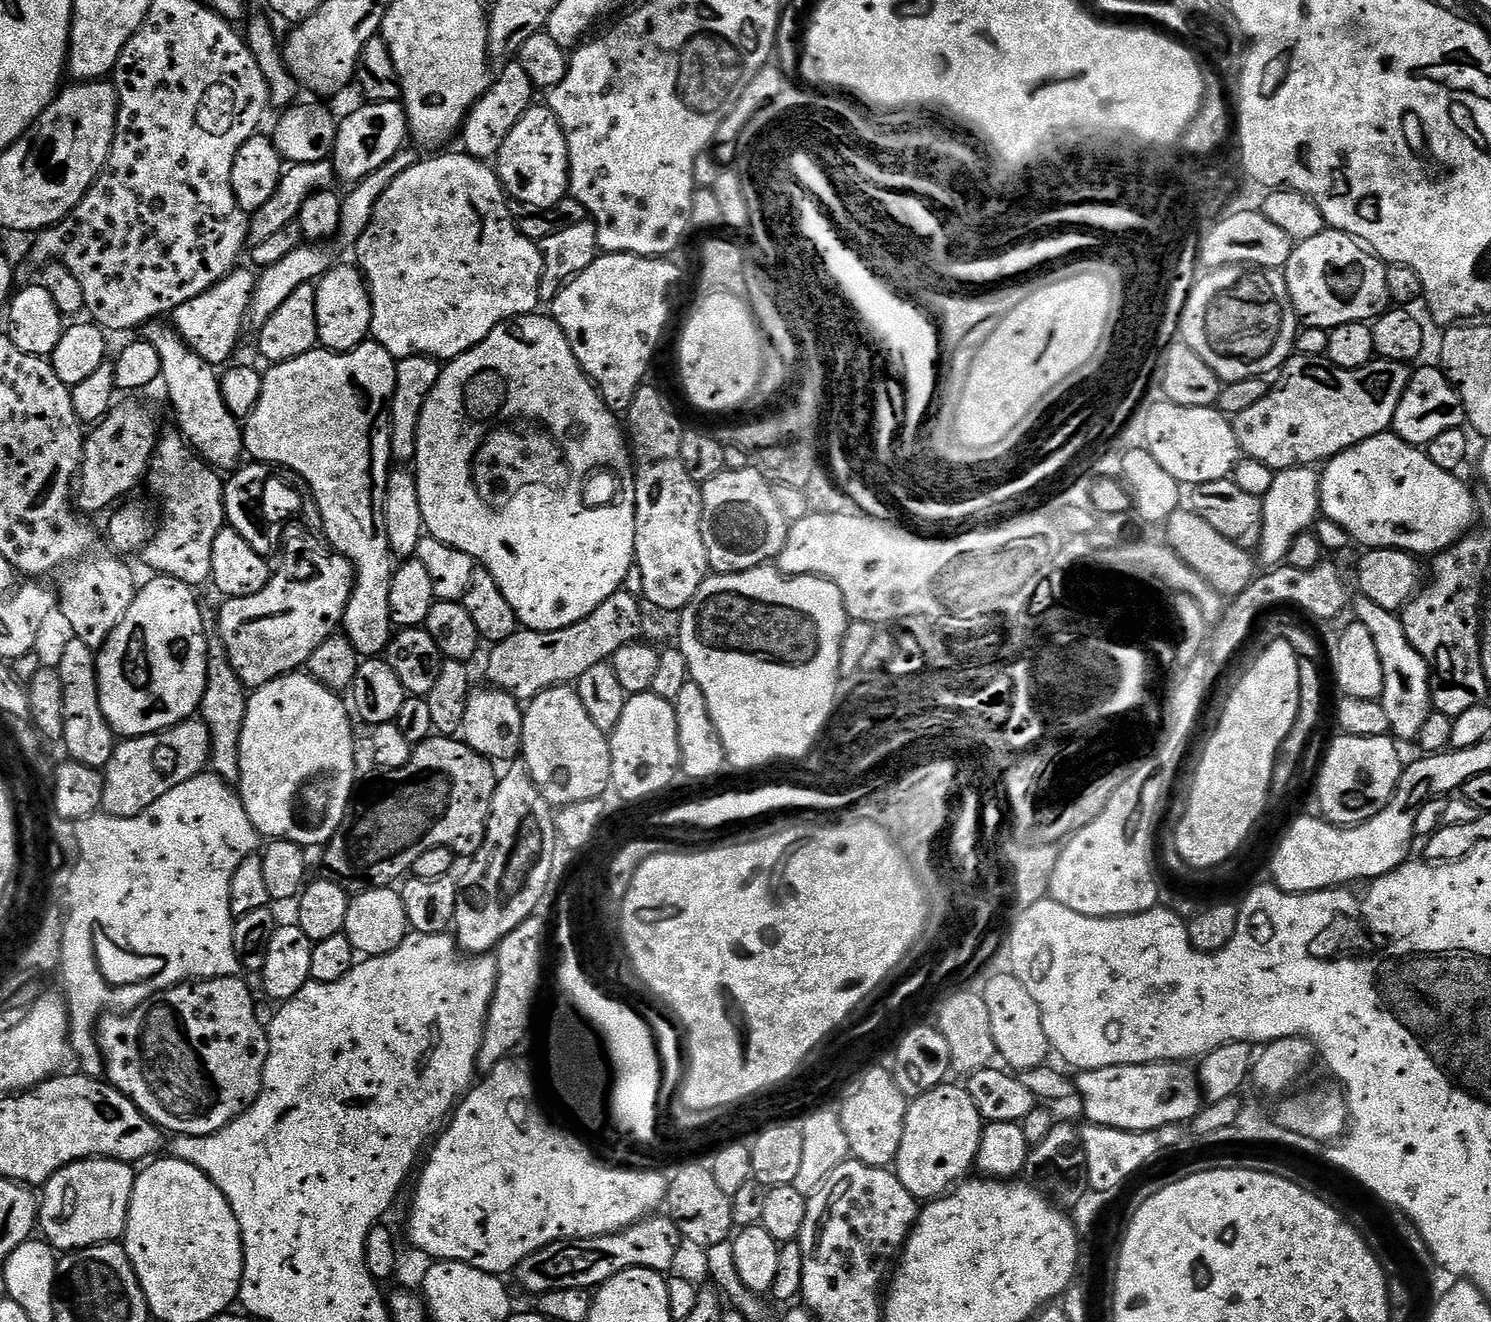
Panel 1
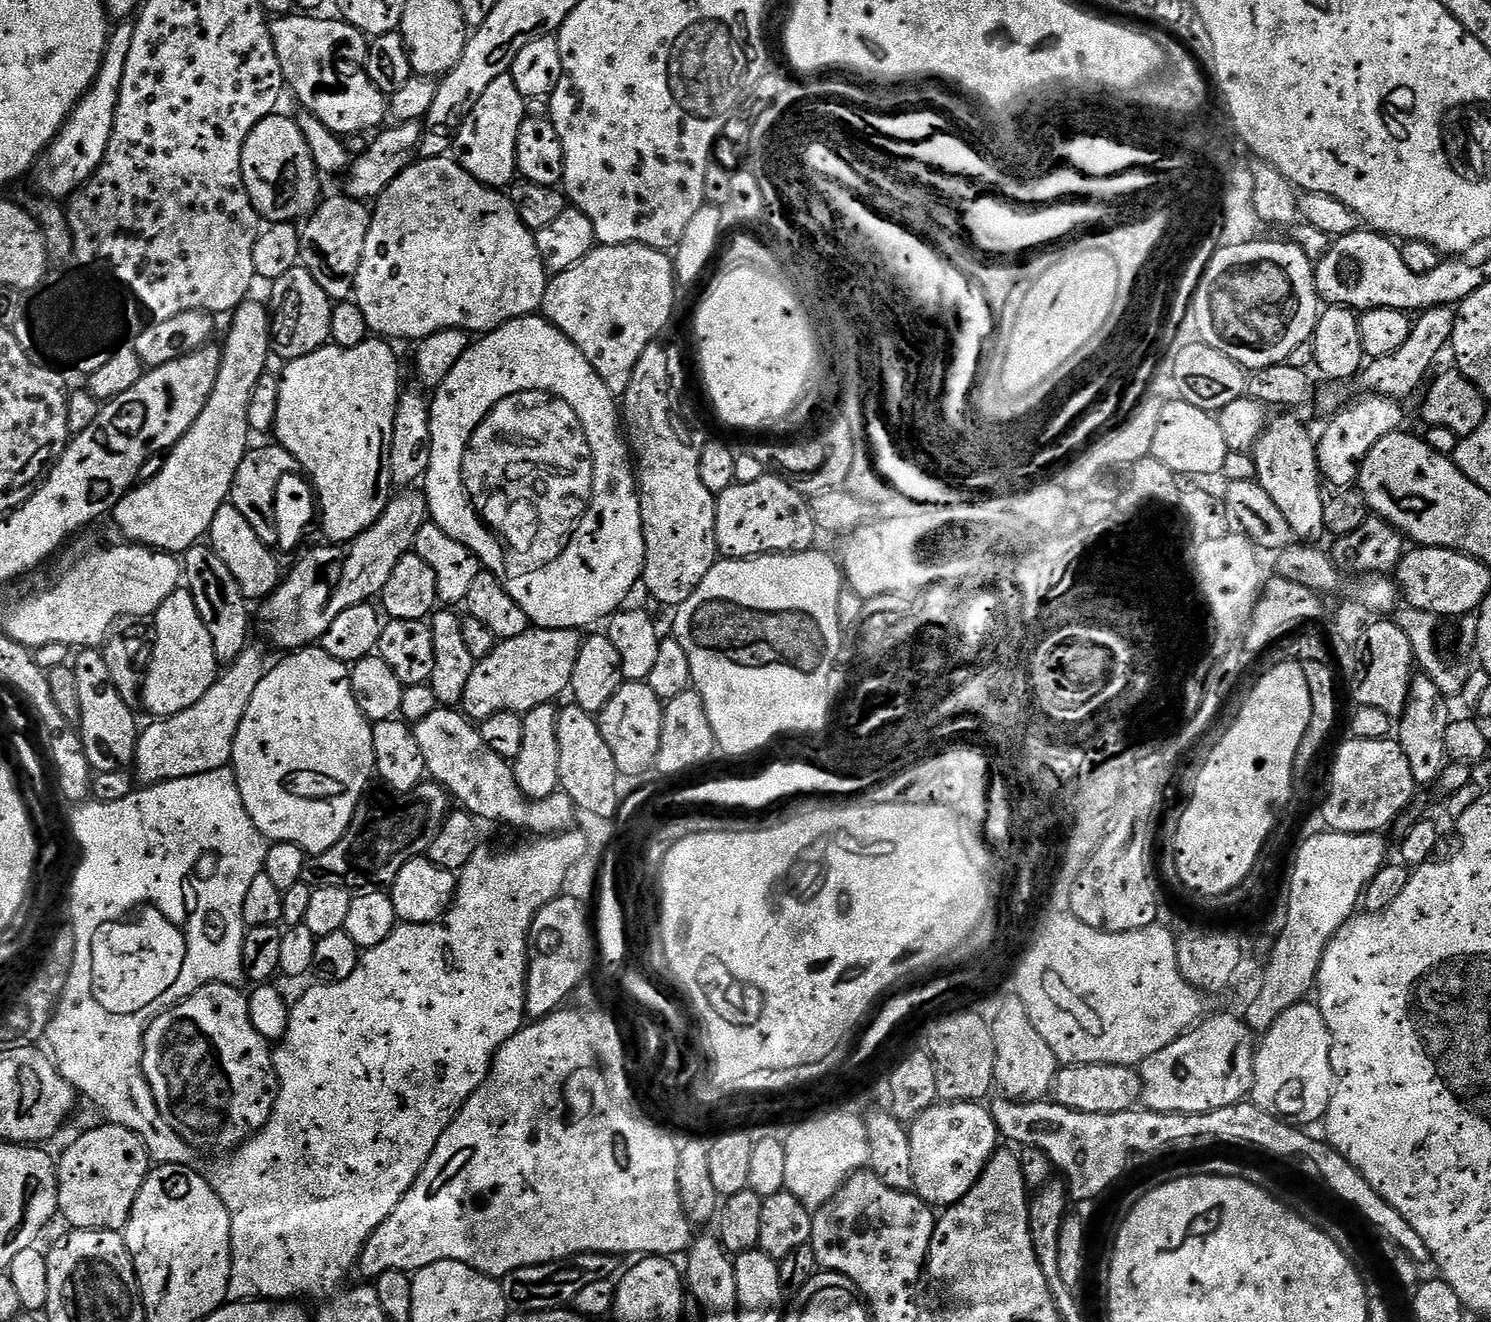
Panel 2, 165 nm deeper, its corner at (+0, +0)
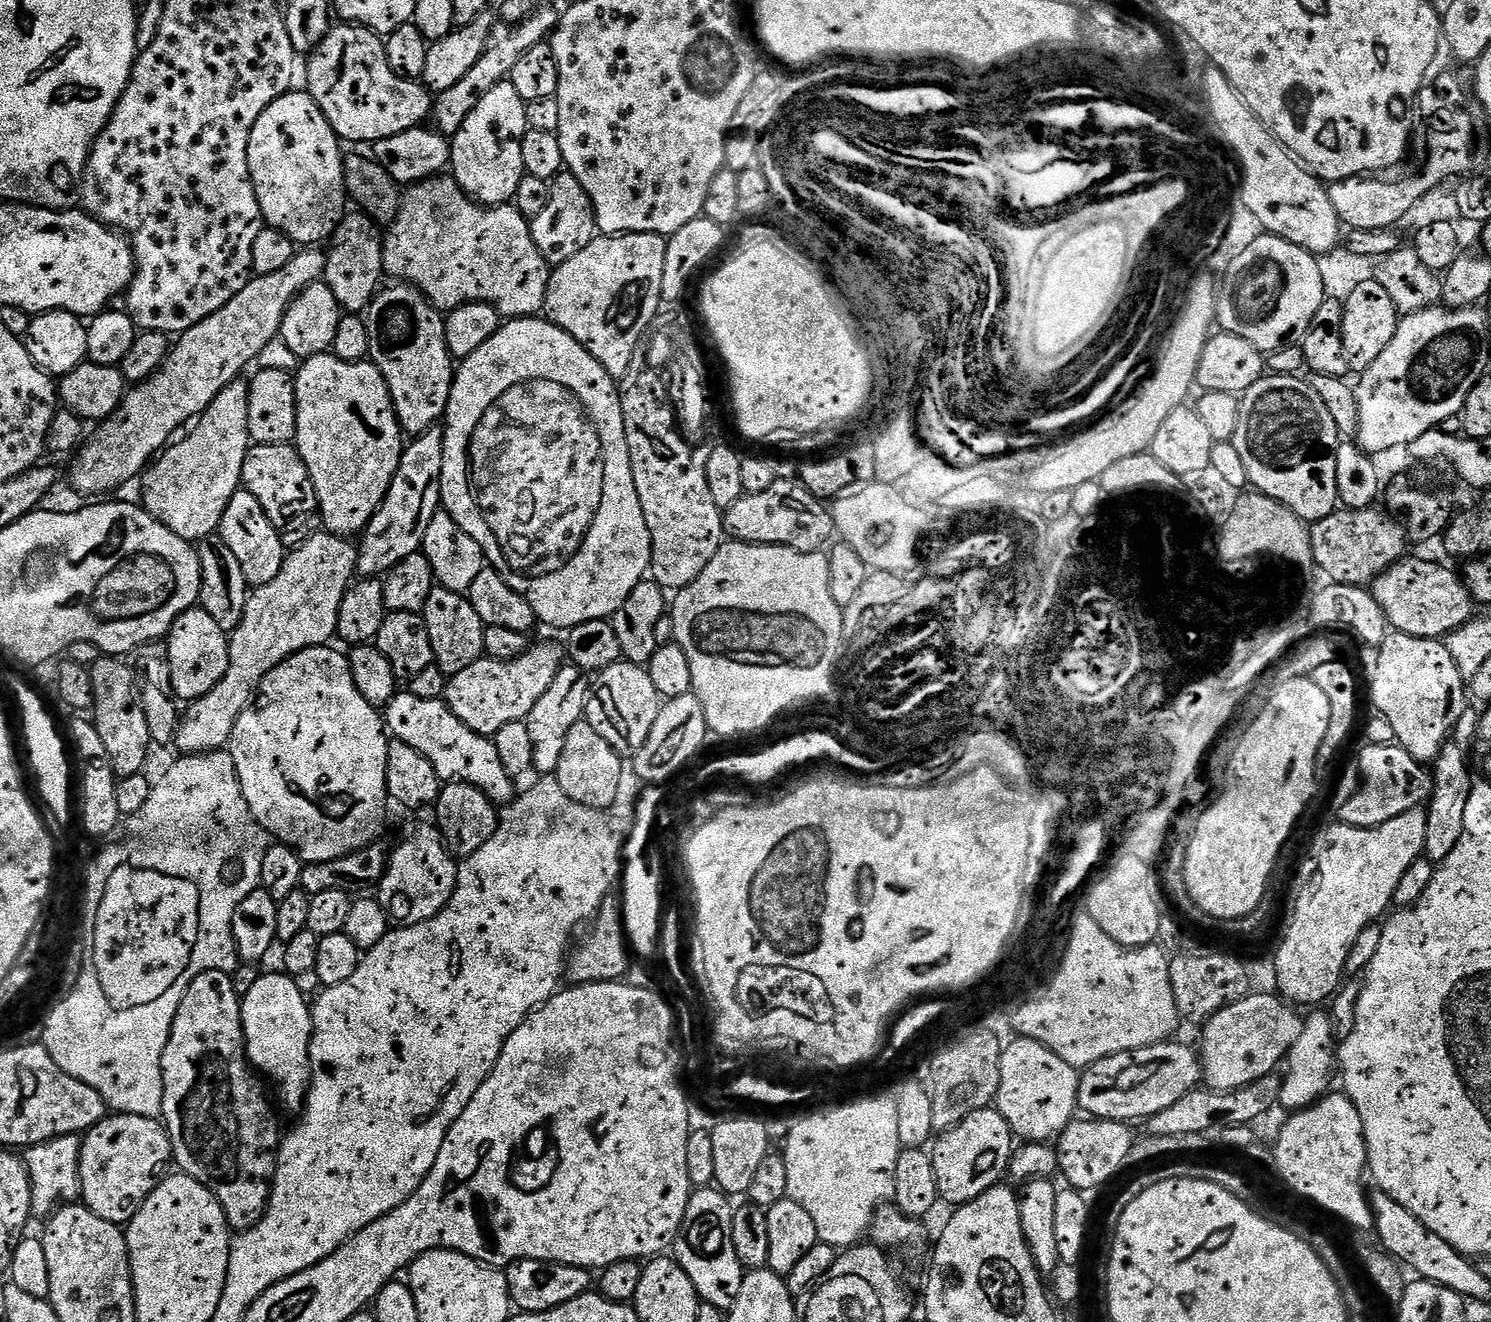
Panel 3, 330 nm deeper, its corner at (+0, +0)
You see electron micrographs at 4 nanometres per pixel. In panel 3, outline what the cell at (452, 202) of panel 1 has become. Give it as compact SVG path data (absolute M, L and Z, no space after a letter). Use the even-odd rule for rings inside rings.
M439 174L431 179L412 184L403 193L400 201L400 213L396 215L395 220L392 221L384 236L384 271L389 277L396 276L392 278L395 278L397 281L407 282L419 288L432 301L434 307L441 310L451 310L463 304L471 304L472 302L486 302L487 304L495 304L501 317L532 318L543 309L546 290L548 289L550 266L542 258L538 246L534 246L531 223L525 220L524 215L511 203L497 204L495 206L475 203L472 197L466 195L457 186L456 181L452 179L451 175Z

